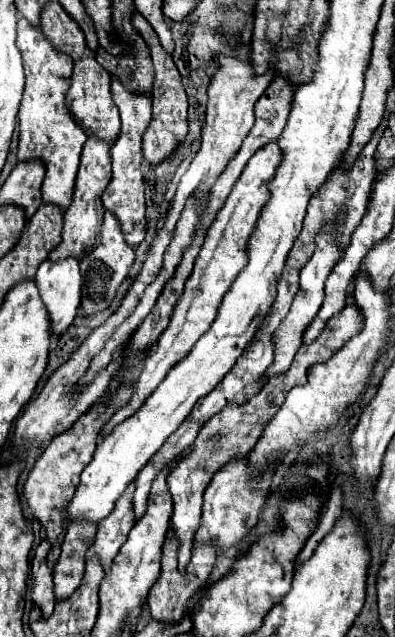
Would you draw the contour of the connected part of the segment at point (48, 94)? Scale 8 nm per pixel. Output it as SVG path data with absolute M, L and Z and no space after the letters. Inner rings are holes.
M17 22L17 46L23 56L25 66L25 92L19 108L19 160L41 160L45 164L45 182L43 182L43 200L55 204L59 210L67 210L73 196L75 176L79 168L81 150L87 142L85 132L75 124L73 116L67 110L65 96L71 86L73 60L67 54L61 54L45 42L39 28L33 28L29 22Z

